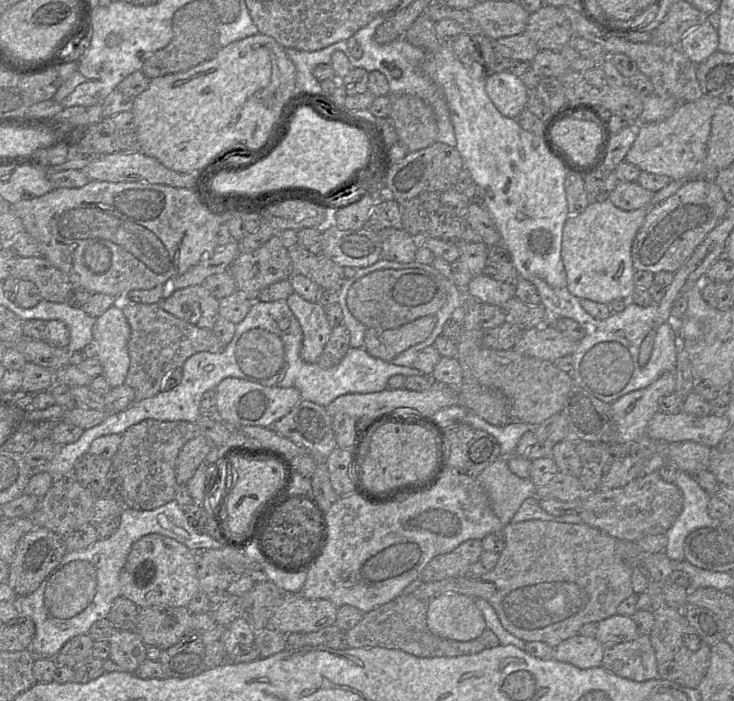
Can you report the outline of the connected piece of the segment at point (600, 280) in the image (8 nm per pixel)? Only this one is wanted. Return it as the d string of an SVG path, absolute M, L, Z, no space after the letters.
M697 179L672 180L667 186L654 193L651 205L633 211L625 211L616 207L610 200L603 202L591 201L579 215L570 215L562 235L561 257L567 276L566 288L579 299L610 304L618 299L631 299L635 289L631 249L637 231L643 224L651 208L675 194L687 181Z

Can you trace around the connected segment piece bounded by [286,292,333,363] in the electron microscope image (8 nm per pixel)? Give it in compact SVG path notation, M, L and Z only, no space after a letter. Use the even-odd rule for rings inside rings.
M295 292L286 302L302 329L302 360L317 363L333 328L326 317L325 308L317 302L305 300Z

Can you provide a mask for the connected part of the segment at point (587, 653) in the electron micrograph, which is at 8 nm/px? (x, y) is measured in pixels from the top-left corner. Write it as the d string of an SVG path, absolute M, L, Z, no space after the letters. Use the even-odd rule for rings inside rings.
M575 636L554 648L553 659L569 663L580 669L602 665L604 645L595 637Z

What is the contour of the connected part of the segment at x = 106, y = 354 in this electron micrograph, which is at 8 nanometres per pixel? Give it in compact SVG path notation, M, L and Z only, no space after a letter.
M122 303L115 304L96 318L93 326L93 340L97 344L97 357L103 366L103 375L112 388L125 383L130 366L128 342L130 326L123 313Z

